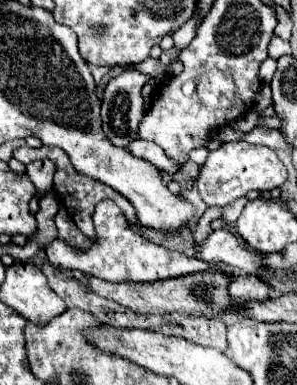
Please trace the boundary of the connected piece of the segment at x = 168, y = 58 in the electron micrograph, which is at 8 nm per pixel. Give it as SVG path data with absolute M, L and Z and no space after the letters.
M170 49L170 51L164 51L160 59L148 57L146 61L134 63L134 65L128 65L128 67L130 67L130 69L136 69L136 71L142 71L142 73L150 73L152 77L162 77L162 75L168 71L168 67L178 59L178 55L180 55L180 53L178 53L176 49Z

